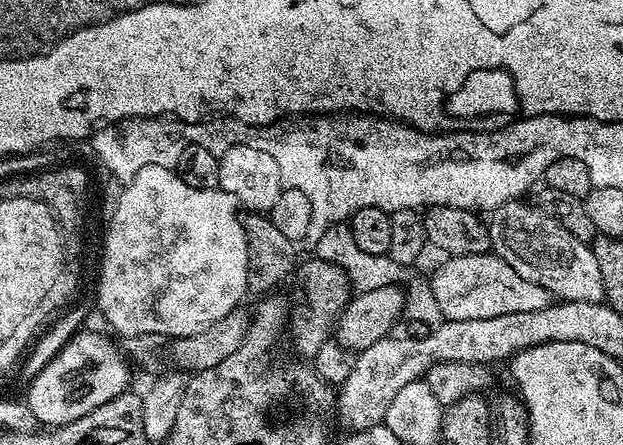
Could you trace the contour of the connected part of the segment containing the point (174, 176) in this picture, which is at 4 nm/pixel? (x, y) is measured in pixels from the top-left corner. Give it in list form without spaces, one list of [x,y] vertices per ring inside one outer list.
[[[156,163],[147,165],[149,171],[149,231],[133,231],[133,253],[119,253],[121,245],[108,245],[108,255],[105,256],[105,275],[96,283],[95,303],[101,306],[101,315],[124,337],[146,335],[147,333],[159,333],[168,335],[170,339],[178,339],[184,335],[195,333],[201,327],[211,325],[219,321],[219,317],[227,317],[236,307],[242,306],[241,298],[247,295],[247,237],[245,236],[245,224],[239,204],[231,193],[220,189],[191,189],[187,181],[183,181],[173,167],[164,167]]]

